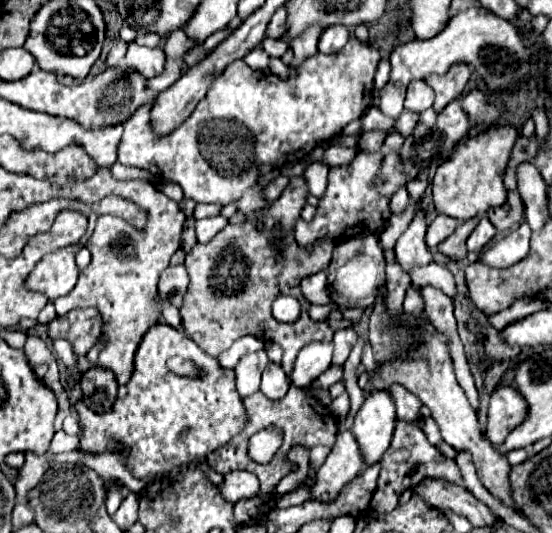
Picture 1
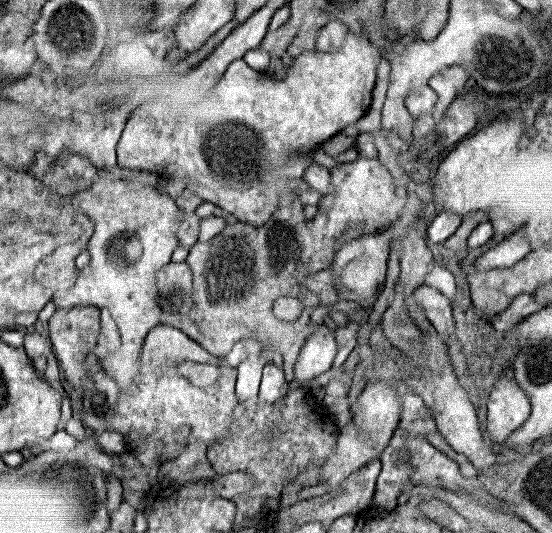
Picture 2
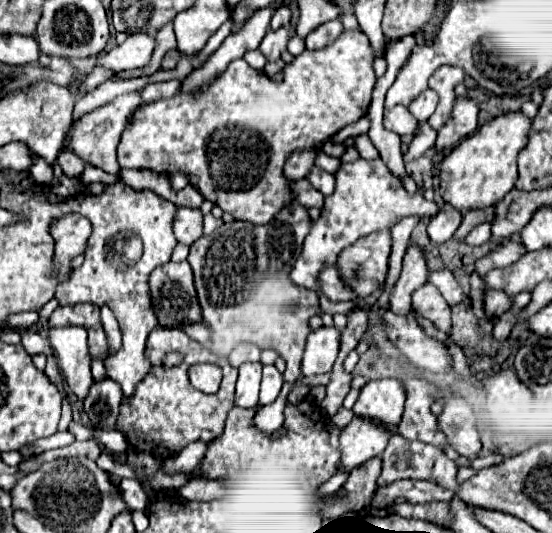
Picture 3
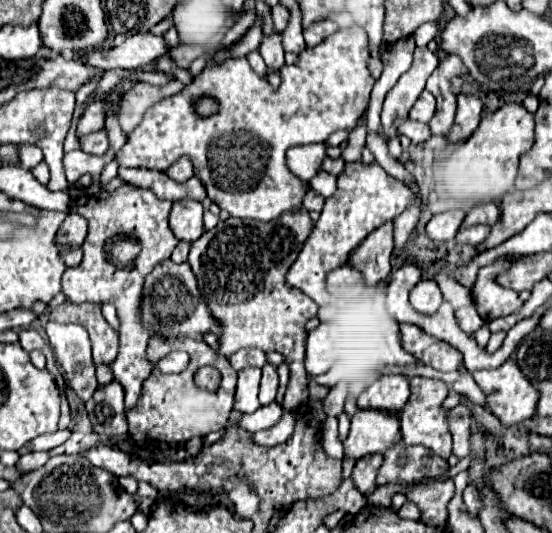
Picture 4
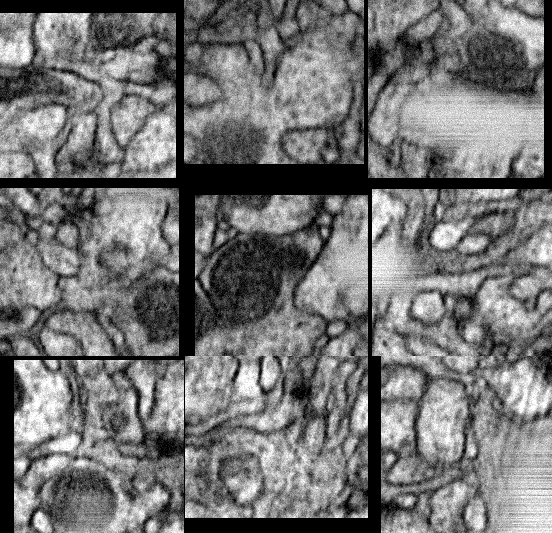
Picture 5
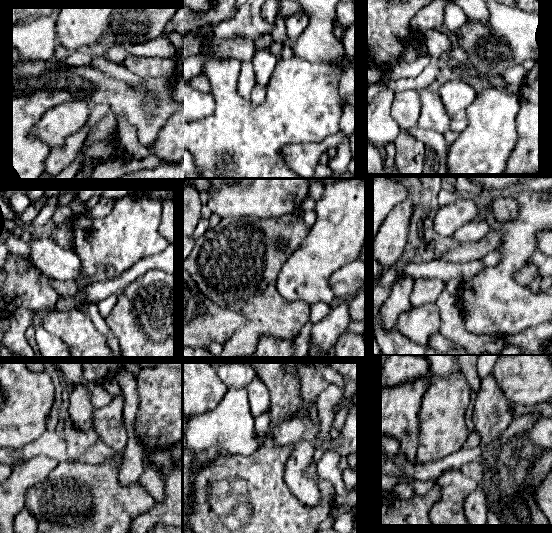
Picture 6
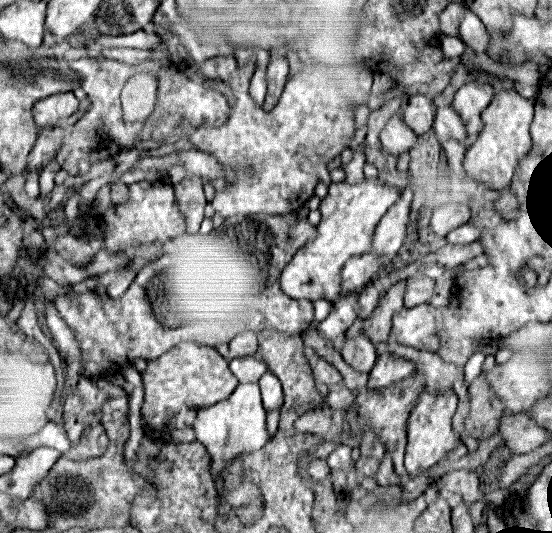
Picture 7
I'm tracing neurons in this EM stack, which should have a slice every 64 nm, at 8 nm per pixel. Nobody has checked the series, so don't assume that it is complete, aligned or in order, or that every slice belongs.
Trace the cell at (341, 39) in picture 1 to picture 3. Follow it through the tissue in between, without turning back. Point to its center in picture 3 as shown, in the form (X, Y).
(329, 32)

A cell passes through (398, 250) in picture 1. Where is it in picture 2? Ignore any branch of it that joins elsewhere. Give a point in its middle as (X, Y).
(416, 259)

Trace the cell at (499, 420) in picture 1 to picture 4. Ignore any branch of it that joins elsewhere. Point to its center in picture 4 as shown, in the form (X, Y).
(510, 397)

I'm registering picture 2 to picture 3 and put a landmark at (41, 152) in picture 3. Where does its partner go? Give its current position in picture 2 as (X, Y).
(41, 152)

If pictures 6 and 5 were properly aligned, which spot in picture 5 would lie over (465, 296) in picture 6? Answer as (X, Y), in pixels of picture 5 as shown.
(463, 309)

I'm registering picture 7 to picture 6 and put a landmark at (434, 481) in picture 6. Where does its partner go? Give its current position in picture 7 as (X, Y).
(421, 490)

